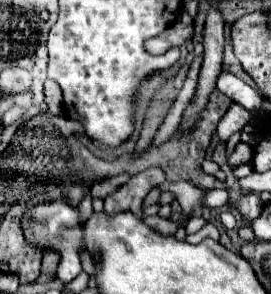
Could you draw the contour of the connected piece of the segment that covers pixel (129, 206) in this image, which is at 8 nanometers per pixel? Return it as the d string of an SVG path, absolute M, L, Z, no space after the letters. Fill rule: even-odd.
M159 166L147 168L135 174L127 184L119 186L113 194L105 198L105 212L115 214L121 210L133 210L133 214L141 216L141 202L153 186L165 182L165 172Z

